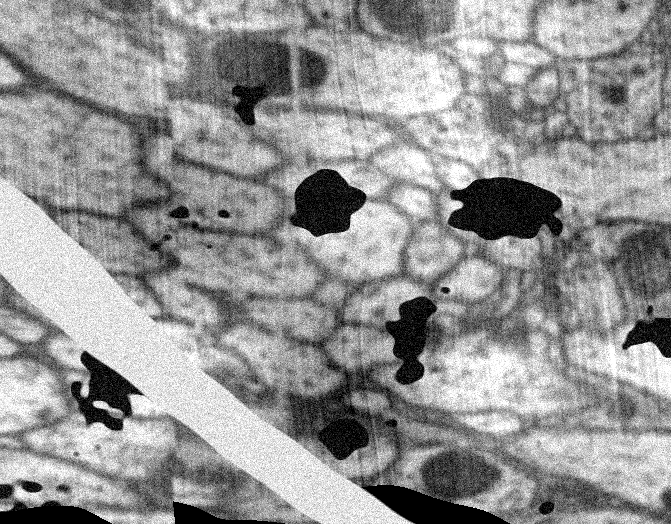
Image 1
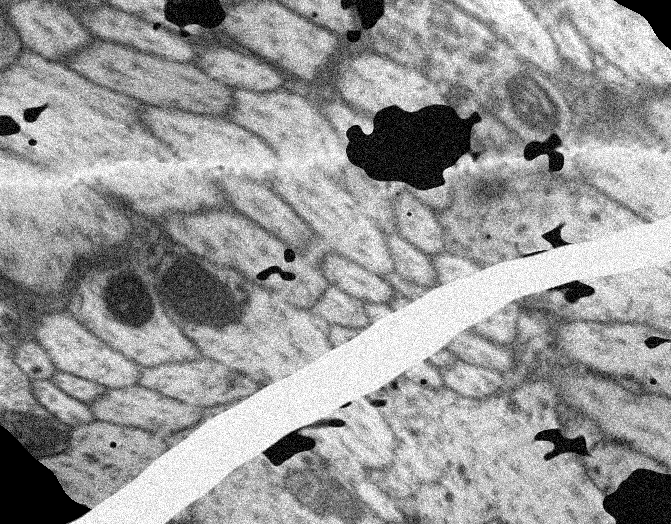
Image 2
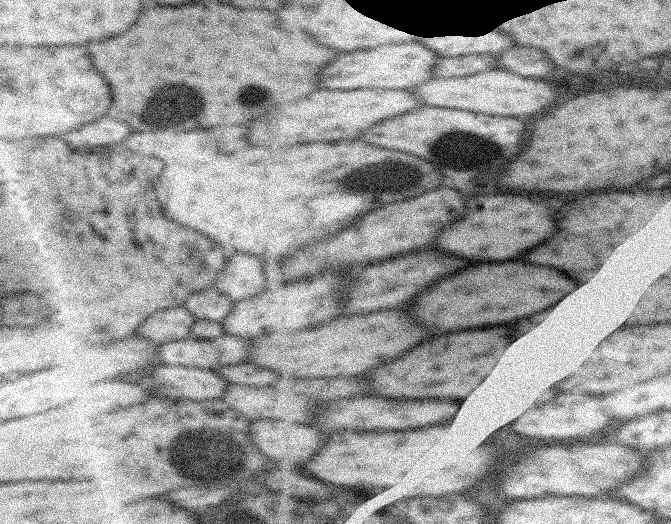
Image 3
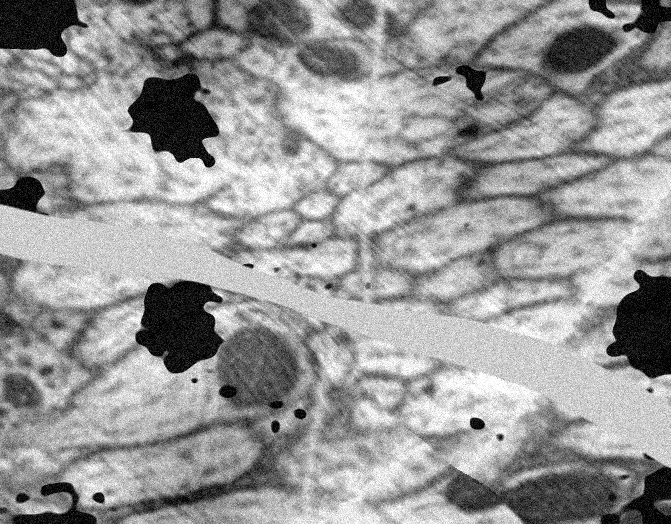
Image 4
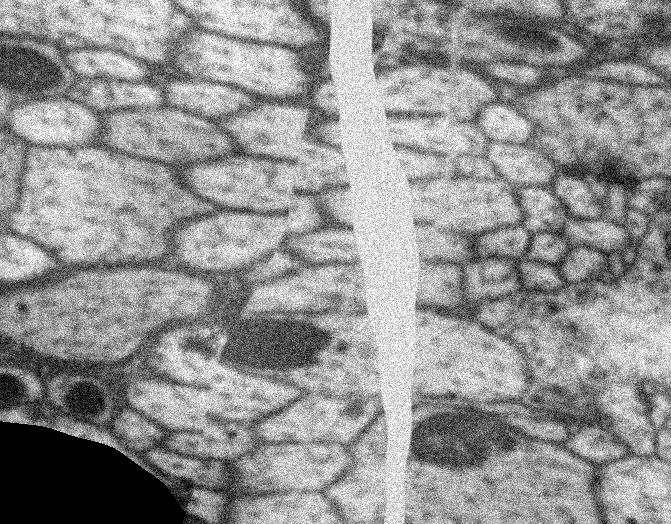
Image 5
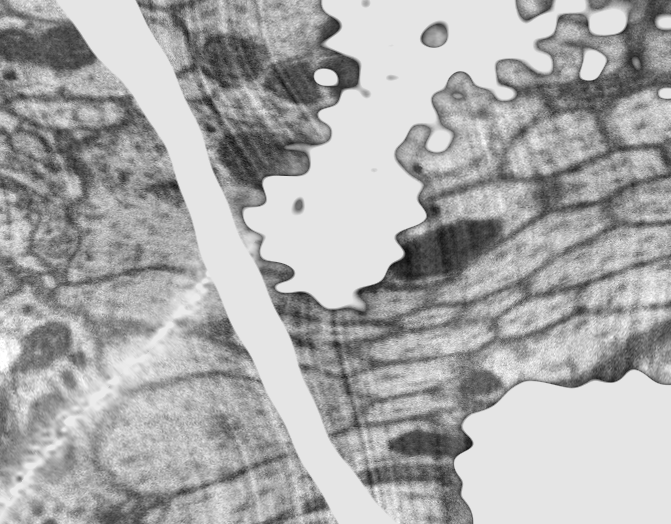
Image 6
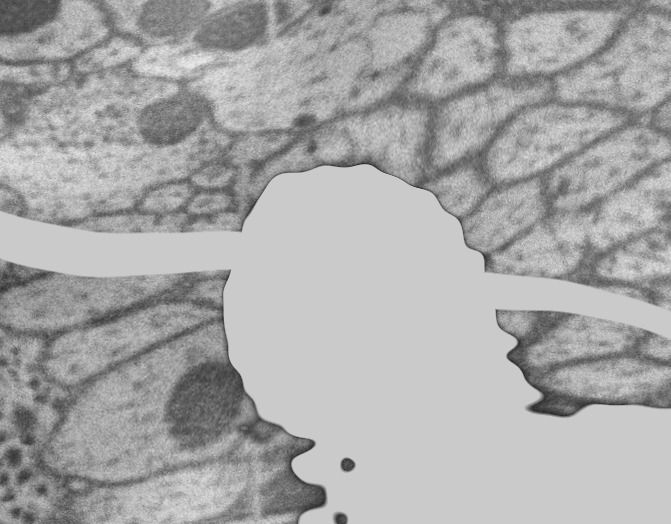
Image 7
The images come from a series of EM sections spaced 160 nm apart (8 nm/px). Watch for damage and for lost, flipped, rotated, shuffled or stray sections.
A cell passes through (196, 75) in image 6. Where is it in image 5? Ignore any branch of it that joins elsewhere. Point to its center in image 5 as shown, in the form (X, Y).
(597, 443)

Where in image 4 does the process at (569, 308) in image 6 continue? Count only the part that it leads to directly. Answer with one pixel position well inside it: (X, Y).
(506, 295)

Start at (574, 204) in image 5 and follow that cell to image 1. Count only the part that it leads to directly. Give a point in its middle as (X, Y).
(475, 280)

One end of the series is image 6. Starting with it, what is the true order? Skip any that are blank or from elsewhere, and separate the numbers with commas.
6, 7, 4, 3, 2, 5, 1

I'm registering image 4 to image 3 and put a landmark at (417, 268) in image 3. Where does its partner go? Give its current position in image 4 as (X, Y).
(501, 174)

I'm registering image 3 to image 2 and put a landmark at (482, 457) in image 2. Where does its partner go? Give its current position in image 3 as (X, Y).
(88, 267)

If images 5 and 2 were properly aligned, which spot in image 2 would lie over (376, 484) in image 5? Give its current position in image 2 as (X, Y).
(249, 506)

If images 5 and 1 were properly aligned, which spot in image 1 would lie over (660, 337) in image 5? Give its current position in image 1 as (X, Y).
(552, 175)

